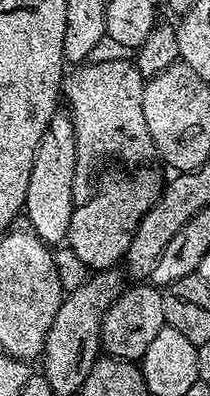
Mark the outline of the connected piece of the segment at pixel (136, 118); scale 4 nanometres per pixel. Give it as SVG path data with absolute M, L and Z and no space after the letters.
M90 60L81 63L77 69L68 74L63 81L63 101L67 106L69 118L75 127L75 143L77 144L77 170L75 171L75 187L73 188L74 202L84 203L89 200L95 189L95 178L98 176L97 168L104 161L126 161L129 167L137 167L150 156L154 156L155 150L151 143L151 131L147 131L147 119L143 119L143 91L146 78L137 70L136 64L129 61L97 61Z

